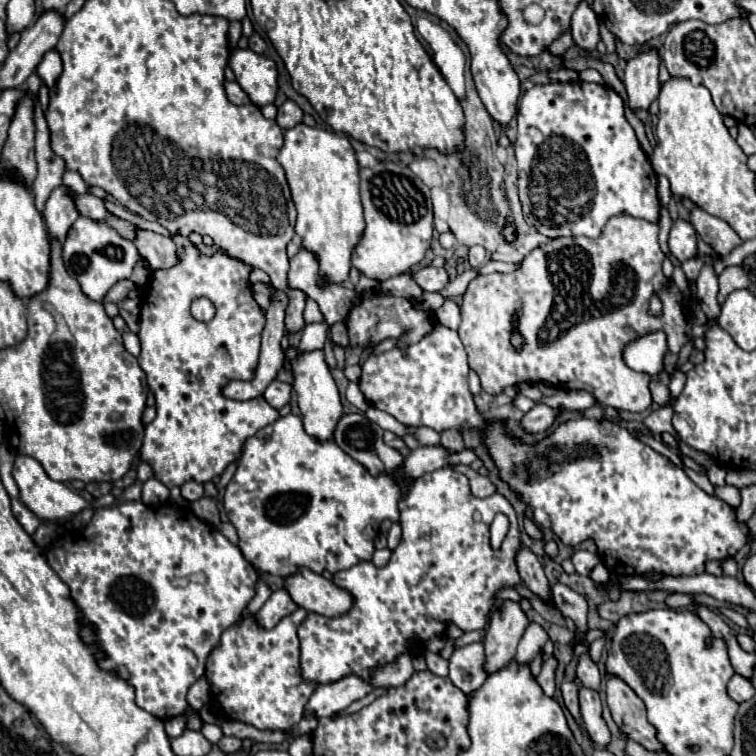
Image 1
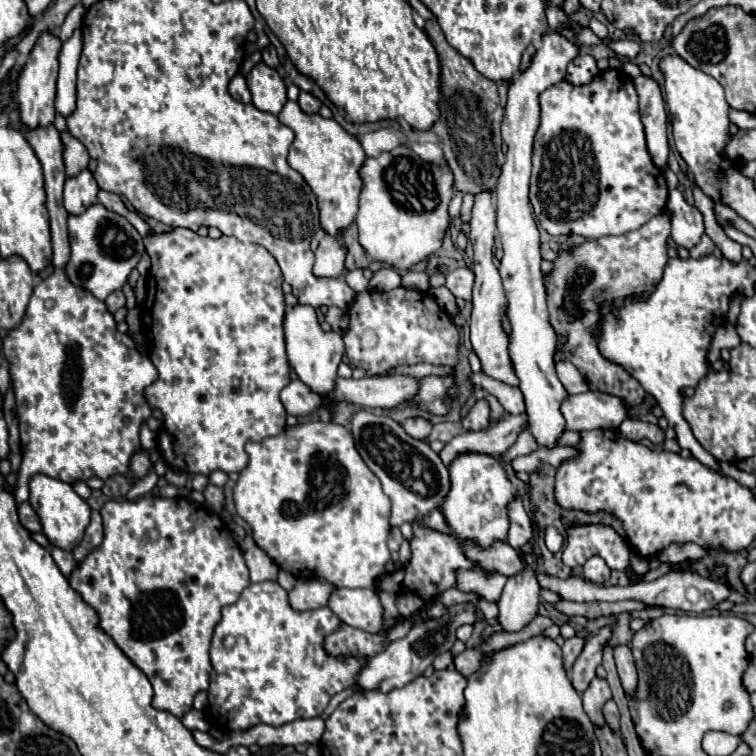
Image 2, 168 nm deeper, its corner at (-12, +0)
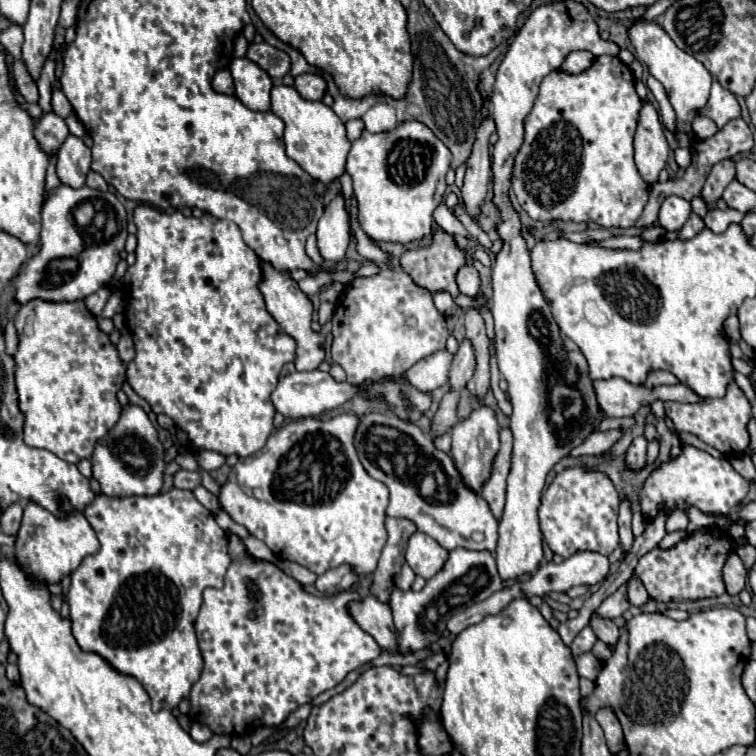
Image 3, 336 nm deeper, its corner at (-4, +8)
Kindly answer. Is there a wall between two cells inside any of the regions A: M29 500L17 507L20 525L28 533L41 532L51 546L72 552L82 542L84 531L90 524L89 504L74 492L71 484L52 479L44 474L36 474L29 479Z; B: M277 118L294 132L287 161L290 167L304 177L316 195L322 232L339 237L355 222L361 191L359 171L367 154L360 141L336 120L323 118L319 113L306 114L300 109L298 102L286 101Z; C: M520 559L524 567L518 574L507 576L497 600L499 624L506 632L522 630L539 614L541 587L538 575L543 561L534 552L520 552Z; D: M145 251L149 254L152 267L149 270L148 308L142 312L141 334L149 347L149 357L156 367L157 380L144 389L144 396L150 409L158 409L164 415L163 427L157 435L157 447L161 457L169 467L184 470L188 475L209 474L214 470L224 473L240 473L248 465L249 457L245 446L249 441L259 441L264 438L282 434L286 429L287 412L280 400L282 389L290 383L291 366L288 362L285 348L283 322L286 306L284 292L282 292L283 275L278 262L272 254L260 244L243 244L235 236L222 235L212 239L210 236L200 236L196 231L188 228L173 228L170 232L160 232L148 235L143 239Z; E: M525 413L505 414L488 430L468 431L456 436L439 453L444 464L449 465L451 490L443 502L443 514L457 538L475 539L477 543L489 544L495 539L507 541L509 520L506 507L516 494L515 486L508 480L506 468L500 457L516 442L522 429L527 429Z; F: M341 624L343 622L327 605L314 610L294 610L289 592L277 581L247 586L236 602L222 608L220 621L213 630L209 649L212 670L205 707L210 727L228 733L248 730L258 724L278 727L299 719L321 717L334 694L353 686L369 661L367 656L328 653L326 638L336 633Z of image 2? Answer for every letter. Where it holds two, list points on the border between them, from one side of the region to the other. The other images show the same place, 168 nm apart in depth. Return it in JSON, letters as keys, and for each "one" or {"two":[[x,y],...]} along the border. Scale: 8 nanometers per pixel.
{"A":{"two":[[27,502],[37,515],[41,530]]},"B":"one","C":"one","D":"one","E":{"two":[[499,458],[489,453],[464,450],[449,464]]},"F":"one"}

